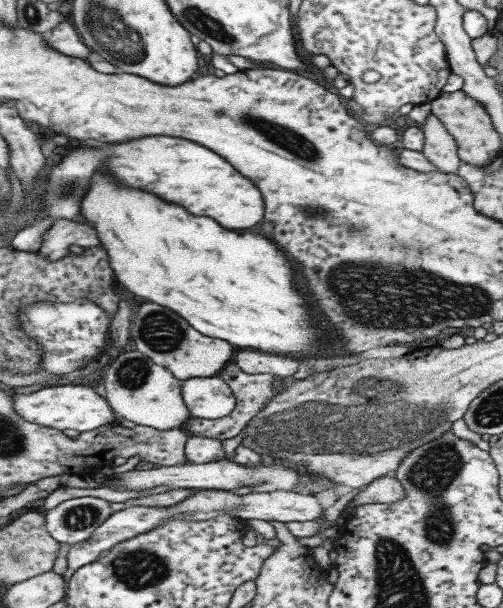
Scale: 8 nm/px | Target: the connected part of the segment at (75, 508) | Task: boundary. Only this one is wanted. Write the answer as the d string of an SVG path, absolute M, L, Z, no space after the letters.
M98 497L66 499L43 514L47 532L58 542L84 541L111 514L110 502Z

